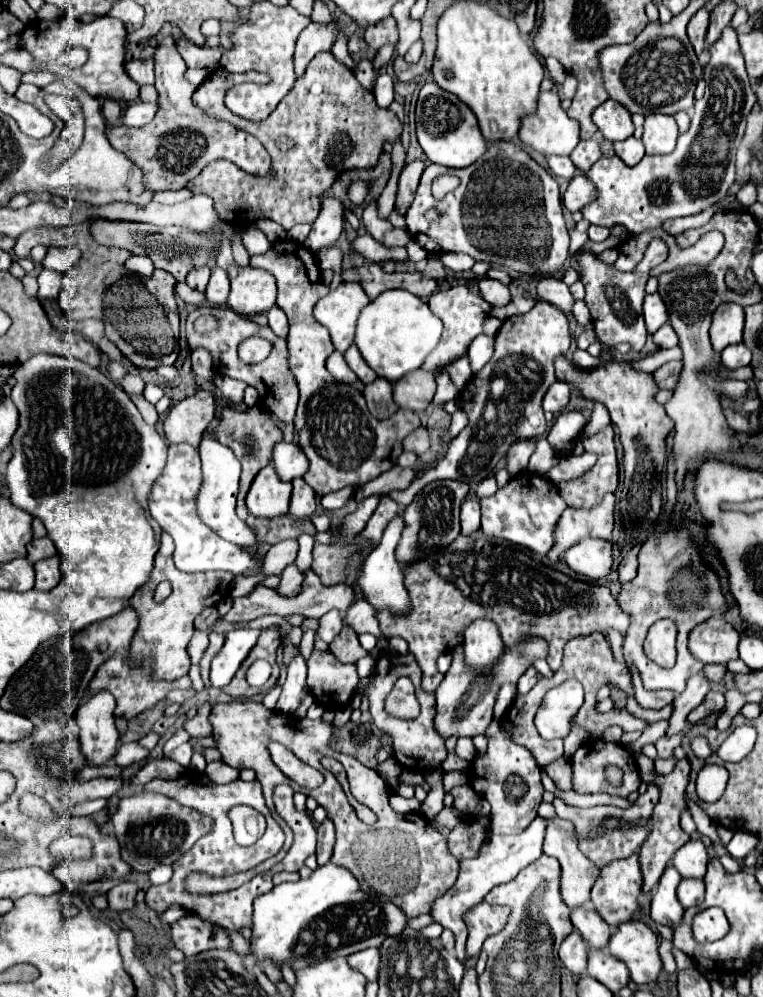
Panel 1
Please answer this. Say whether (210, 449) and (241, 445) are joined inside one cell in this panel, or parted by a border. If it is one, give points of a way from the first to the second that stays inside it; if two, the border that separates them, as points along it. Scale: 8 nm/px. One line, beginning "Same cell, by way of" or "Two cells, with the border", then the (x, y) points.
Two cells, with the border (214, 435), (215, 439), (220, 441), (220, 444), (225, 444), (228, 448), (231, 448), (236, 458), (240, 461), (240, 492), (238, 492), (237, 501)

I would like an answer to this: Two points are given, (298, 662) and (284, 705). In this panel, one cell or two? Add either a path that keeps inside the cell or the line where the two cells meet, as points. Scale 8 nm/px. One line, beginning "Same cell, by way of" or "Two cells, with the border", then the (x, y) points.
Same cell, by way of (293, 684)

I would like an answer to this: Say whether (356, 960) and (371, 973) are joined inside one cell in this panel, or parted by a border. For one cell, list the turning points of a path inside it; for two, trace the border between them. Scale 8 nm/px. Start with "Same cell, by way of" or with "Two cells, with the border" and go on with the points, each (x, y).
Same cell, by way of (366, 964)

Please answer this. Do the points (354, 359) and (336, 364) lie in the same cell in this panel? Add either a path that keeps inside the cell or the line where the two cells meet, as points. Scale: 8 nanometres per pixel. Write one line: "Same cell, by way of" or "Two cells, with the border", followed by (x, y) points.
Two cells, with the border (344, 355), (344, 358), (346, 359), (346, 364), (348, 364), (350, 370), (352, 370), (352, 372), (354, 372), (354, 374), (365, 385)

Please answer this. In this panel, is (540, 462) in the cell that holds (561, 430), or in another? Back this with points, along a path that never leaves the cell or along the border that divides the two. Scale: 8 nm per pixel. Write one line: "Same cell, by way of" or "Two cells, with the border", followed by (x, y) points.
Two cells, with the border (546, 436), (548, 442), (557, 450), (557, 453), (562, 455)

